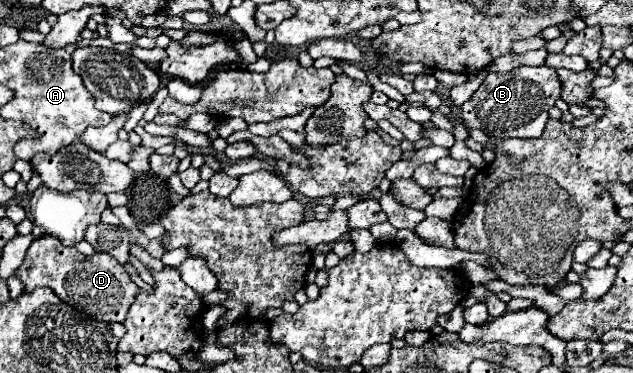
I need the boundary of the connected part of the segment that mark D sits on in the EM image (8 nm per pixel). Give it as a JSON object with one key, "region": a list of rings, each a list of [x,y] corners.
{"region":[[[42,236],[30,244],[22,266],[16,270],[16,276],[24,282],[28,292],[42,286],[56,288],[56,296],[60,300],[100,322],[124,322],[126,312],[138,294],[138,286],[132,282],[130,274],[116,264],[112,256],[106,252],[84,256],[76,248],[62,246],[54,236]]]}

